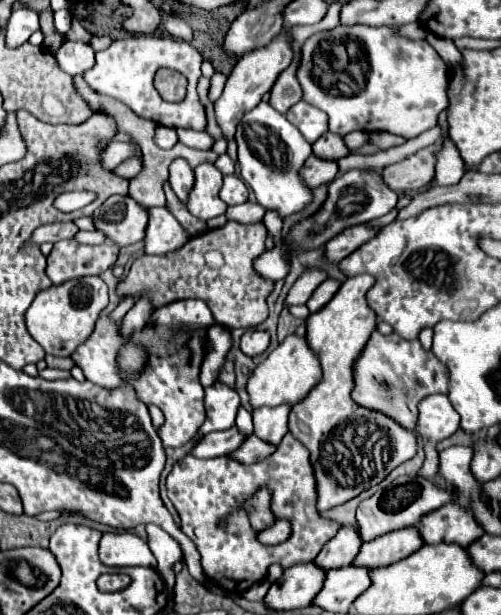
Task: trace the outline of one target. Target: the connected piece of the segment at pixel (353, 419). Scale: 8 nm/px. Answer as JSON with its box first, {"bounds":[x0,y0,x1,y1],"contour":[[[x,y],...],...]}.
{"bounds":[289,274,417,512],"contour":[[[369,274],[347,278],[331,302],[307,318],[305,340],[319,358],[323,378],[309,396],[291,408],[289,432],[309,450],[309,460],[317,478],[317,512],[345,504],[375,482],[379,484],[395,466],[413,458],[417,450],[415,436],[409,430],[351,400],[353,360],[377,326],[377,316],[365,302],[365,292],[371,286],[373,276]]]}

